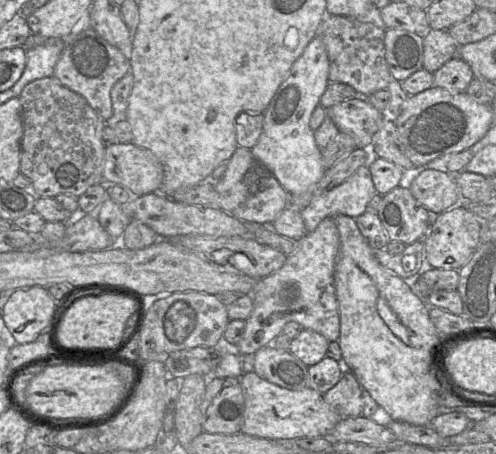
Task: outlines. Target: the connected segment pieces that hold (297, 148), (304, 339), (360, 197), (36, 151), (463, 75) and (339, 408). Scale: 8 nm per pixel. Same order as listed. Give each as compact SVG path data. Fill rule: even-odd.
M315 36L292 64L288 76L276 90L263 113L261 135L250 149L288 194L302 193L316 184L326 171L309 120L314 109L320 105L320 99L330 83L328 74L329 59L325 44L319 36Z
M303 329L291 340L289 351L308 367L326 357L329 341L321 334Z
M359 167L344 182L300 211L306 232L312 232L327 217L346 215L358 218L366 212L367 204L375 195L377 192L369 168Z
M54 76L28 83L18 98L23 122L20 172L32 181L36 197L55 198L68 194L78 198L89 187L103 183L106 146L102 131L107 123L86 99Z
M455 56L433 73L433 87L444 88L451 94L463 93L473 78L469 64Z
M346 371L337 384L323 394L323 397L342 419L359 417L362 416L362 390L354 374Z

